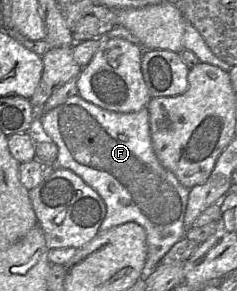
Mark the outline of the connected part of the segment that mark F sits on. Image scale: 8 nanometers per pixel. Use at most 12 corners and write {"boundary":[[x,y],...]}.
{"boundary":[[77,94],[39,118],[57,167],[142,226],[146,271],[185,236],[190,189],[160,164],[147,106]]}

